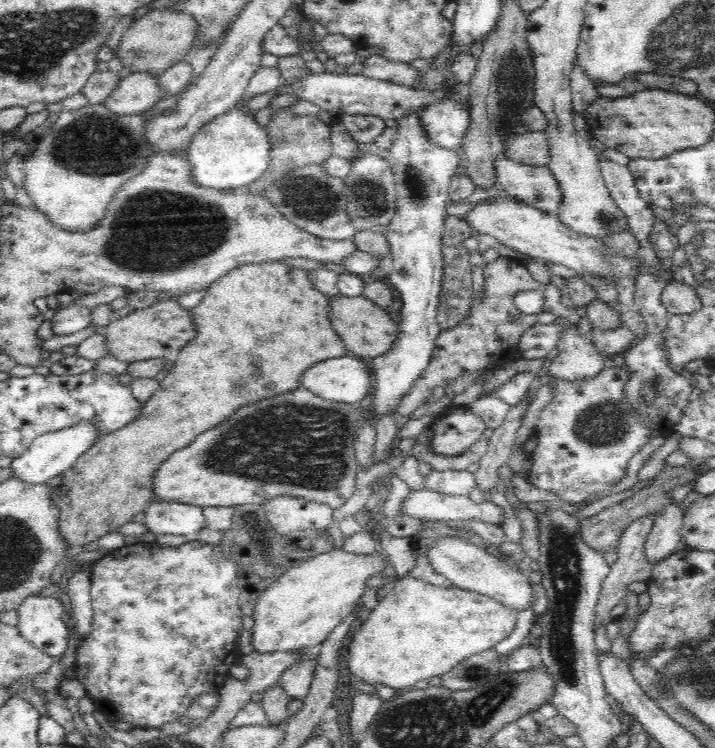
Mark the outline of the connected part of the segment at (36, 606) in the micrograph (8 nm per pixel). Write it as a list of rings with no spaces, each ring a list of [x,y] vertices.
[[[28,596],[17,611],[17,628],[29,643],[51,657],[66,652],[69,628],[64,622],[64,605],[58,598]]]

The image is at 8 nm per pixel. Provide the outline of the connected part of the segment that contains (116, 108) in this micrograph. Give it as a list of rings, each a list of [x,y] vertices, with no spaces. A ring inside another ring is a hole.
[[[140,71],[124,78],[122,84],[103,104],[114,113],[141,114],[158,106],[169,96],[170,93],[166,93],[160,86],[160,75]]]

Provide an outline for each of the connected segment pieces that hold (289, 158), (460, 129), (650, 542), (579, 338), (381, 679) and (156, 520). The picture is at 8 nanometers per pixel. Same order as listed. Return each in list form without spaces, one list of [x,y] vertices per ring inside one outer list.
[[[284,106],[271,116],[267,128],[268,133],[272,134],[275,147],[272,149],[271,163],[268,165],[267,171],[249,186],[254,193],[265,195],[264,187],[270,185],[272,180],[276,180],[278,176],[282,176],[284,172],[288,172],[292,168],[298,168],[312,162],[323,162],[331,157],[331,126],[322,122],[318,114],[298,116],[292,106]]]
[[[440,102],[438,106],[424,109],[419,120],[425,138],[432,146],[455,151],[463,146],[471,116],[459,104]]]
[[[672,503],[667,506],[661,513],[655,515],[654,530],[649,534],[645,543],[645,560],[651,565],[654,570],[658,564],[664,564],[666,558],[670,558],[678,551],[678,544],[682,541],[680,535],[681,526],[683,523],[683,509],[680,505]]]
[[[562,318],[558,325],[557,356],[551,360],[548,373],[566,380],[584,380],[604,368],[602,355],[587,334],[580,334],[577,322]]]
[[[407,575],[382,592],[380,604],[355,633],[345,659],[356,678],[370,685],[381,683],[396,690],[414,687],[416,682],[429,681],[435,676],[442,677],[470,656],[494,649],[498,642],[506,640],[516,630],[519,612],[520,610],[483,593],[468,591],[455,584],[432,584]]]
[[[152,503],[145,514],[145,526],[162,534],[191,537],[207,528],[204,509],[180,503]]]

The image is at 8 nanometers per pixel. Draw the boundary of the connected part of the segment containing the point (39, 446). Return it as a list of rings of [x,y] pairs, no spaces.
[[[81,422],[75,427],[60,432],[49,432],[37,436],[26,452],[8,462],[10,477],[14,477],[14,481],[22,481],[28,487],[44,485],[50,478],[56,478],[66,472],[78,460],[78,457],[93,445],[94,436],[96,436],[94,426],[88,422]]]

